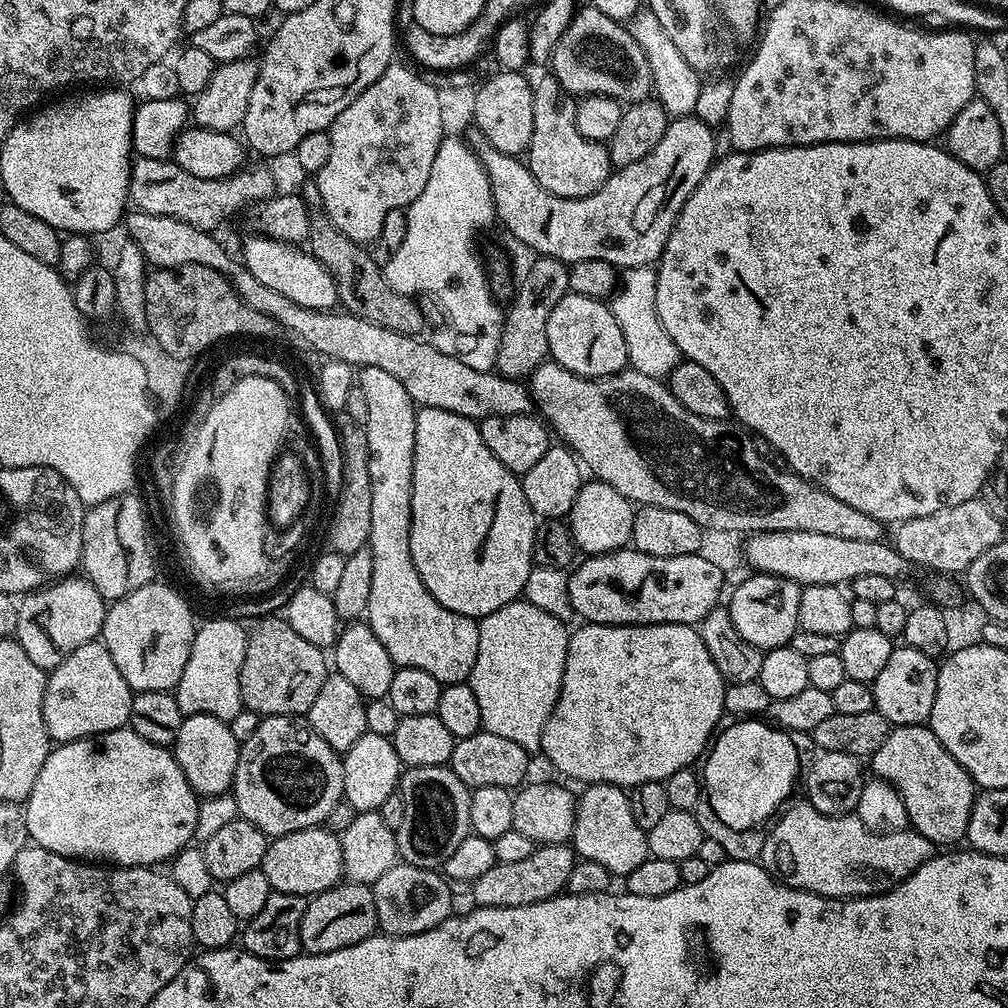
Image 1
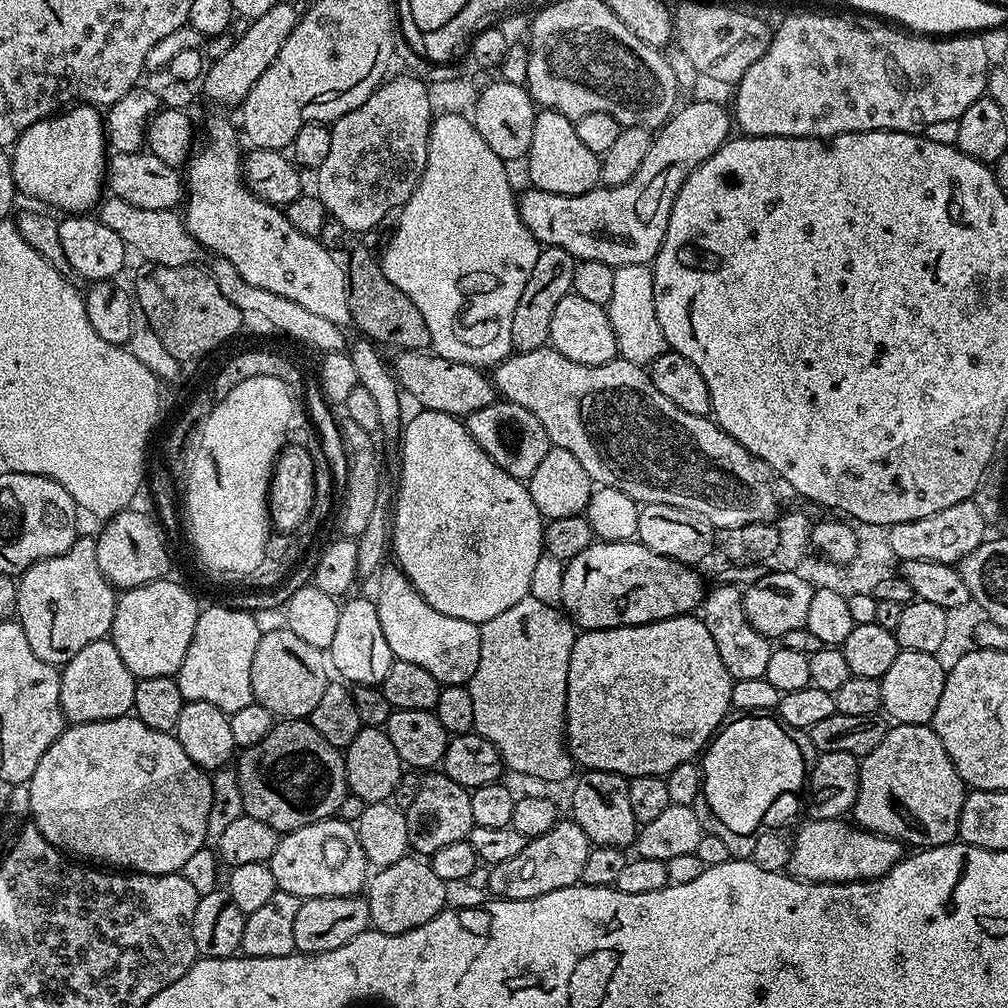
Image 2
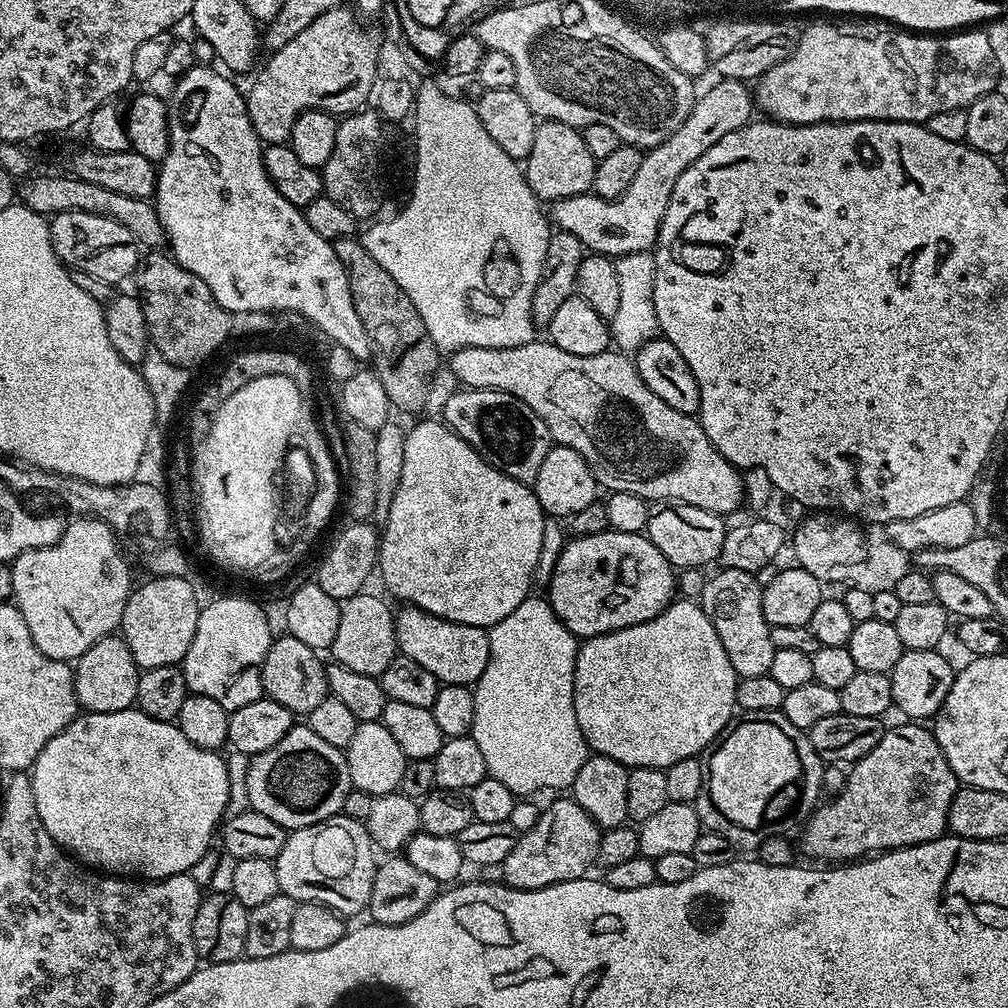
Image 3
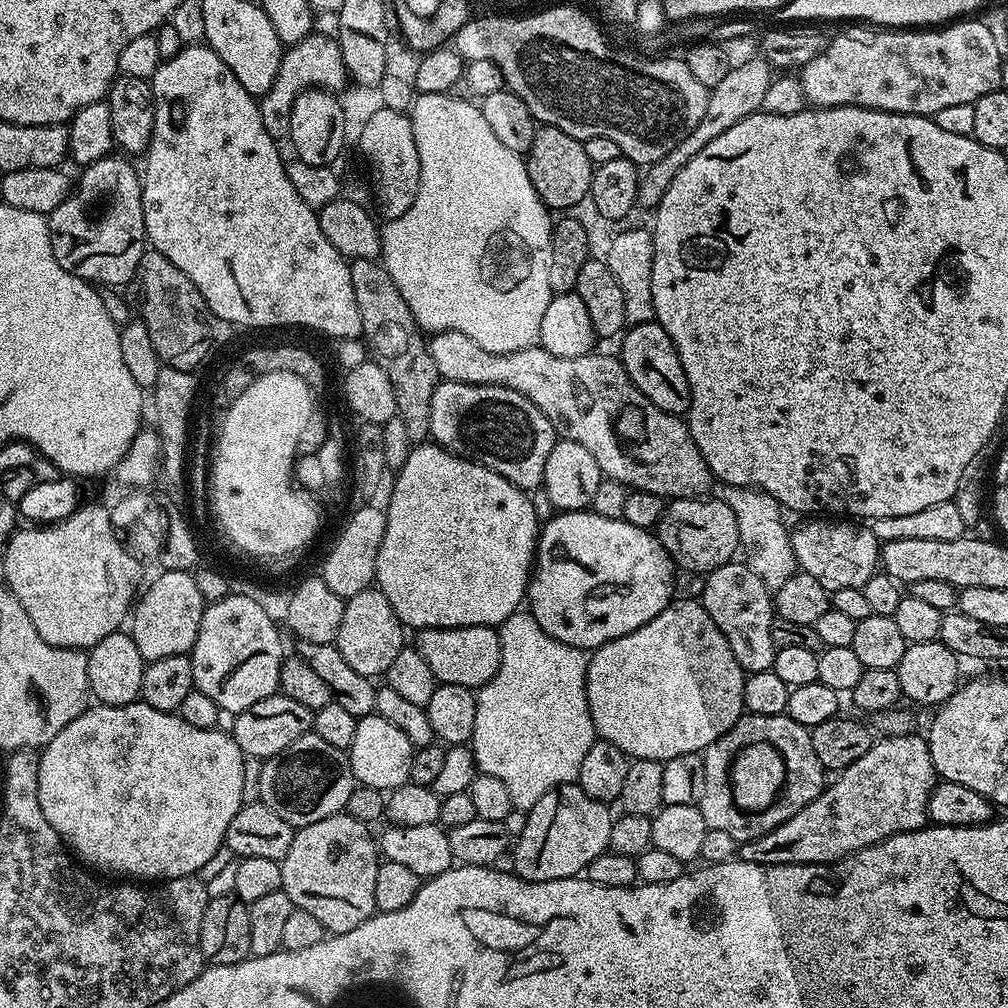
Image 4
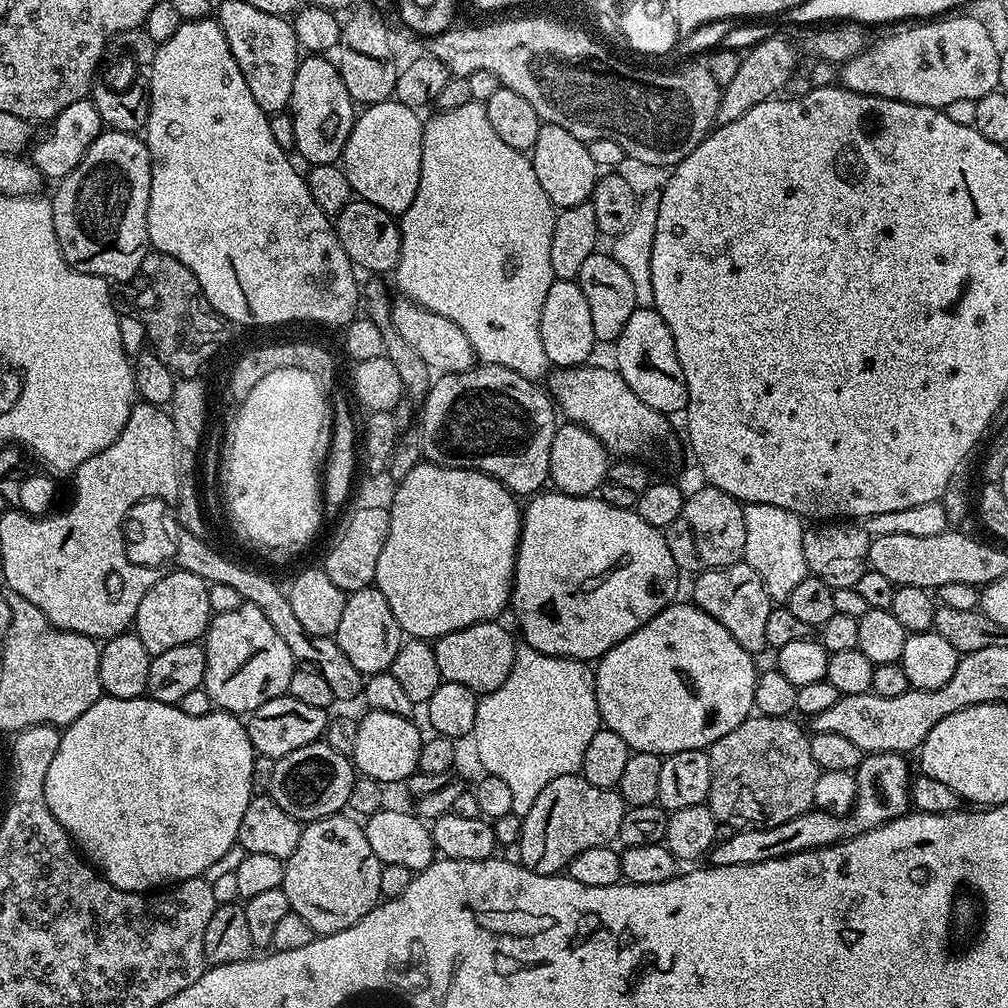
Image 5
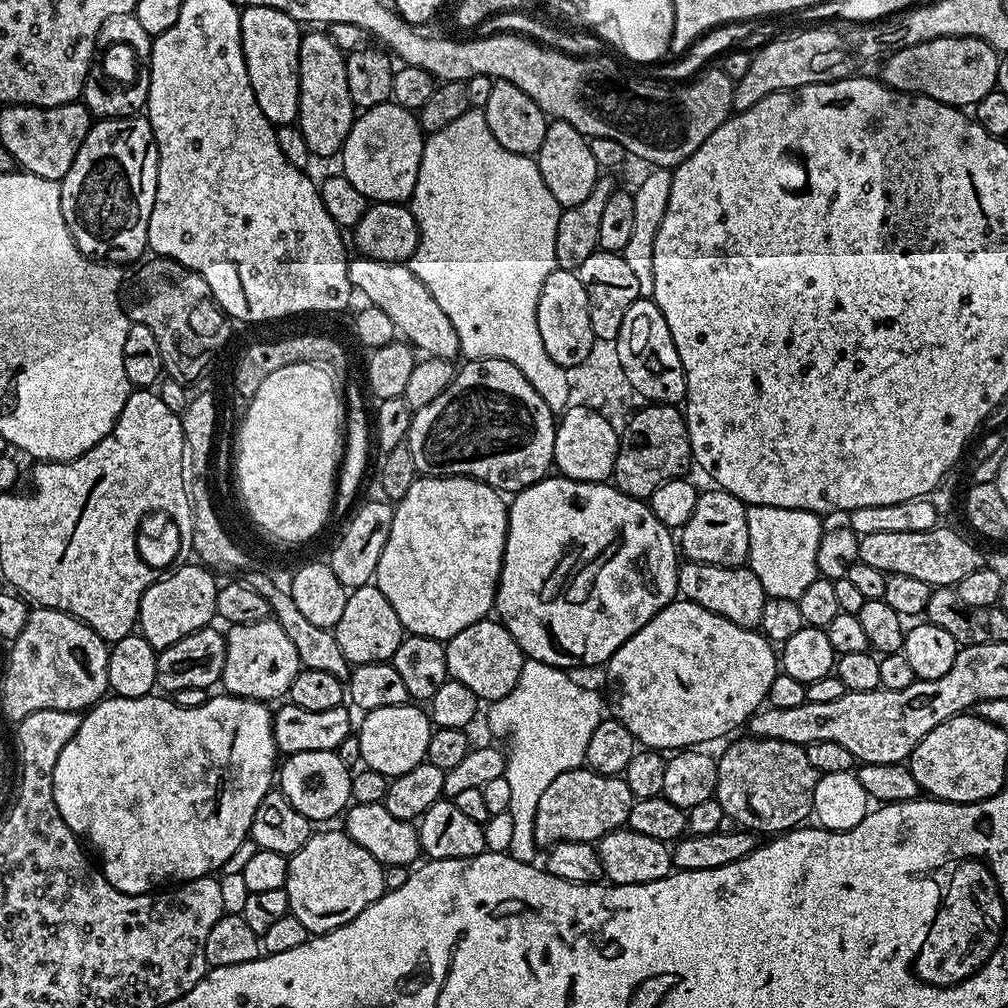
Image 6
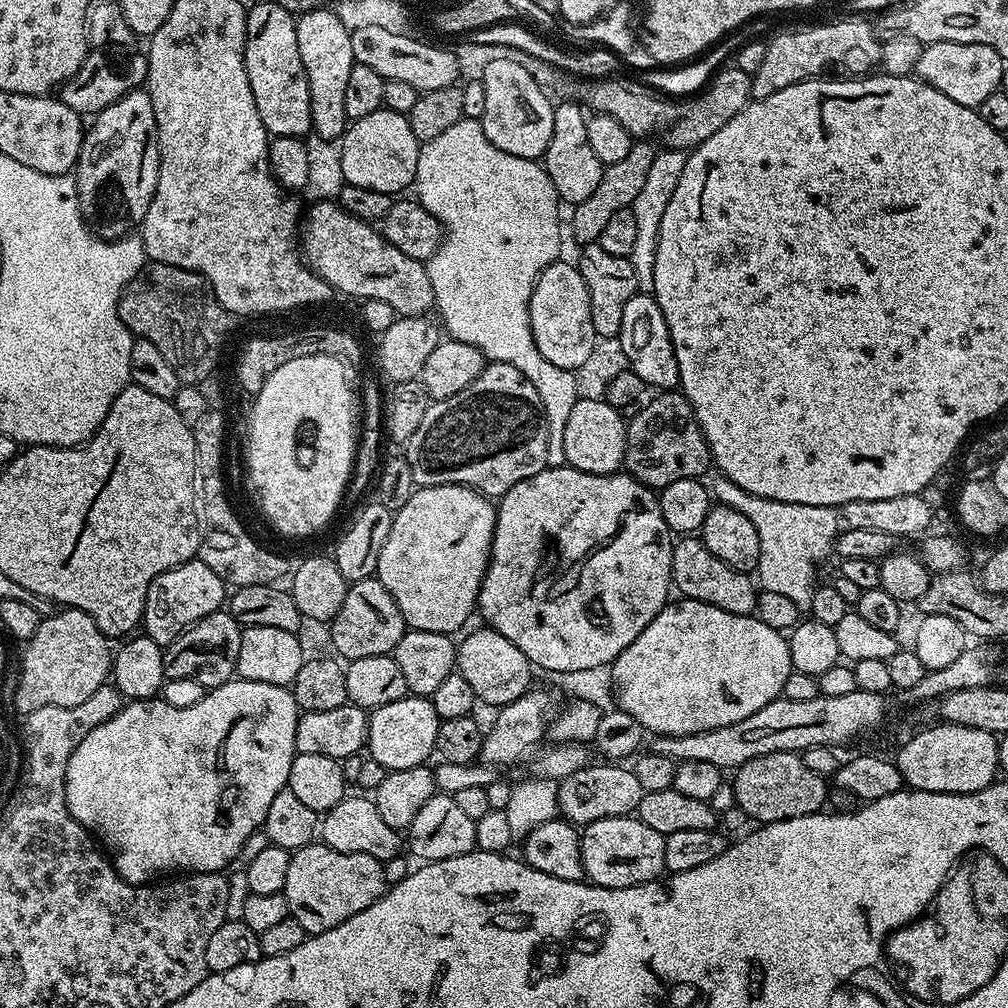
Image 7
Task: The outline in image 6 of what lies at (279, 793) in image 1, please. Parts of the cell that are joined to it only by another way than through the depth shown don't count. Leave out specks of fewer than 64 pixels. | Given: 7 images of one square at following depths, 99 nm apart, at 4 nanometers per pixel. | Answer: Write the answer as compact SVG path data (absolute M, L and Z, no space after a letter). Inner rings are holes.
M306 750L302 754L285 755L278 768L278 791L281 792L307 820L332 820L349 807L352 791L352 772L335 752L326 750Z

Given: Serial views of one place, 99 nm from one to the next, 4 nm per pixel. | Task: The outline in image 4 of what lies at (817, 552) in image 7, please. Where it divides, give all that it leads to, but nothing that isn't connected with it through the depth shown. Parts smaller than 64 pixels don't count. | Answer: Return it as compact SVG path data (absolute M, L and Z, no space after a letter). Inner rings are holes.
M729 487L725 492L724 499L738 521L741 545L748 548L746 562L762 578L768 590L775 592L798 570L790 544L791 533L782 520L782 506L768 492L753 487Z

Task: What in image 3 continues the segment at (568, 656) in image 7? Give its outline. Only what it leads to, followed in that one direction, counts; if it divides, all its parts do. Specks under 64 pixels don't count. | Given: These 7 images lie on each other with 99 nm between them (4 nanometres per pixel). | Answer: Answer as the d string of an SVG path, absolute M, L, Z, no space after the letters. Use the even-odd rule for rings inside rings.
M609 530L589 536L577 536L569 541L552 568L552 581L548 584L546 599L554 614L558 614L560 621L577 638L601 636L603 632L641 624L662 614L662 610L673 603L674 593L677 591L677 573L672 563L662 554L662 550L658 550L658 546L654 546L647 535Z

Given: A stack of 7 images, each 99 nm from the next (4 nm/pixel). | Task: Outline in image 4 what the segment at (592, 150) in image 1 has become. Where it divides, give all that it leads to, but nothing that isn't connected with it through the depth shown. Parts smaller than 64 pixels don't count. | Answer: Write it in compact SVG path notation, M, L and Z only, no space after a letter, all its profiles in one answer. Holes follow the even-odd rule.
M537 127L534 142L526 154L526 163L530 182L534 186L538 198L542 198L542 202L549 210L556 210L556 208L572 210L575 204L580 204L583 200L585 203L589 199L594 166L590 162L590 158L586 158L583 143L575 140L570 134L557 128Z

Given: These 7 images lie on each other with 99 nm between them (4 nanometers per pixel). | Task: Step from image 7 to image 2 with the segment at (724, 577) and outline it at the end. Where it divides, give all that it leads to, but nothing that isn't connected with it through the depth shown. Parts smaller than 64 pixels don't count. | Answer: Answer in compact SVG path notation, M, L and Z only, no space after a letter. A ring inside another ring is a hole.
M732 584L709 587L698 605L698 615L706 630L710 630L710 638L714 638L714 646L718 646L718 654L733 680L764 678L774 644L769 637L750 626L750 618L746 618L744 593L739 587L736 589Z

